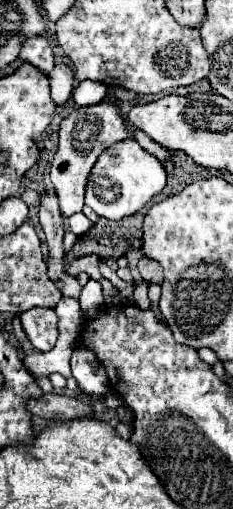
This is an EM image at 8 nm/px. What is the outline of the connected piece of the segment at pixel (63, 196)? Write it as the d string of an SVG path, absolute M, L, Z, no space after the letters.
M99 102L95 106L77 108L61 122L59 148L57 148L53 164L51 164L51 182L55 186L63 216L81 212L81 208L85 204L87 176L89 176L91 168L95 166L97 158L101 156L103 150L107 150L109 146L113 146L117 142L123 142L127 136L129 134L127 134L125 120L119 116L117 108L109 102Z

